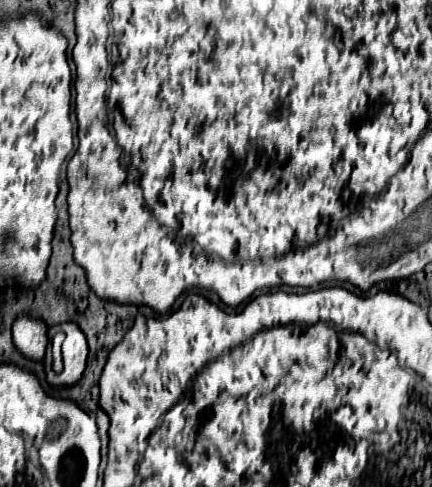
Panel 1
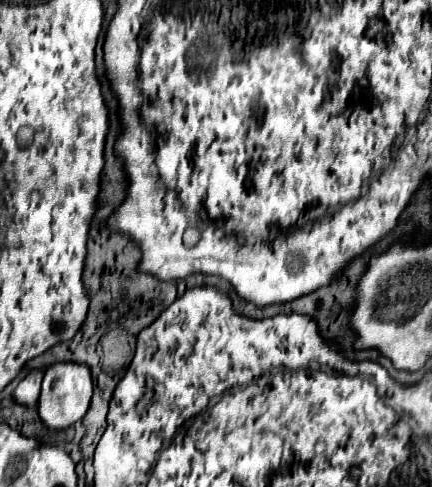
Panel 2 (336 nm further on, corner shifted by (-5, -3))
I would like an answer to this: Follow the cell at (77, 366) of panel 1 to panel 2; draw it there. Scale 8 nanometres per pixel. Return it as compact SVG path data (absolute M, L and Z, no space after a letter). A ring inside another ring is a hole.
M53 364L45 370L45 378L42 381L41 396L39 396L39 416L53 430L69 428L79 418L85 416L89 402L91 402L91 394L93 394L91 370L85 364ZM53 378L57 380L55 386L51 386Z

